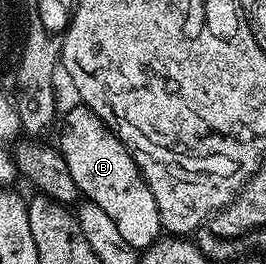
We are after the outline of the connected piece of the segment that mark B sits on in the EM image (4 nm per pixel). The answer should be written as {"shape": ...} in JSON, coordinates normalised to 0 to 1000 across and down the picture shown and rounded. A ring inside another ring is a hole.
{"shape":[[[286,405],[244,439],[222,572],[252,614],[252,644],[267,644],[267,674],[282,674],[293,731],[380,784],[417,822],[417,841],[432,841],[455,898],[492,917],[500,939],[564,939],[613,879],[598,780],[583,780],[583,735],[568,735],[500,610],[496,576],[451,523],[338,409]]]}

